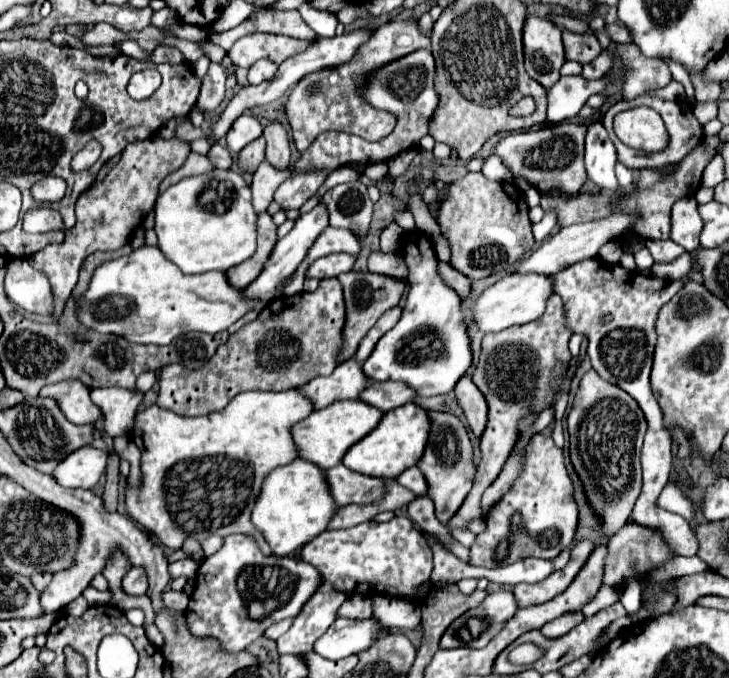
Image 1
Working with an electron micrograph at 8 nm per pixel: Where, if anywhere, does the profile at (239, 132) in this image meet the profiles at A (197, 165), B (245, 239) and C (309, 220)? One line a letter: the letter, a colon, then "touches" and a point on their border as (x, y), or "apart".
A: apart
B: apart
C: apart

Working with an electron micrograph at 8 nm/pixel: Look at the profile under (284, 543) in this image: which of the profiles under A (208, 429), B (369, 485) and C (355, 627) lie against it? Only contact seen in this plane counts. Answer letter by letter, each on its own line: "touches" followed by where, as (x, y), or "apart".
A: touches (259, 497)
B: touches (330, 489)
C: apart

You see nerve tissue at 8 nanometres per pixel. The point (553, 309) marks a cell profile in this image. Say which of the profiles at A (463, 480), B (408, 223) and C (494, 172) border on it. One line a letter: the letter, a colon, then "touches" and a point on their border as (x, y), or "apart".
A: touches (466, 494)
B: apart
C: apart

